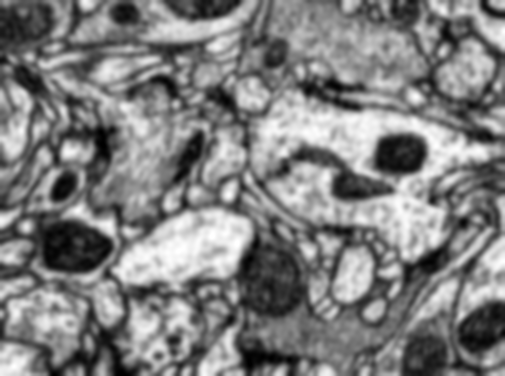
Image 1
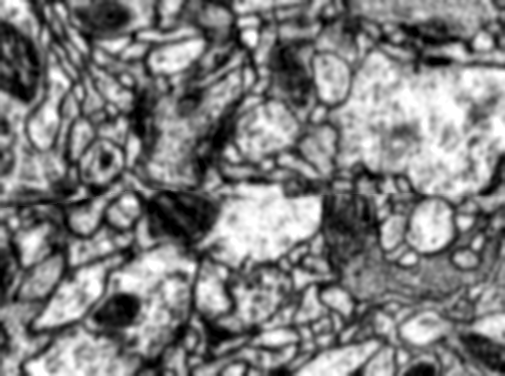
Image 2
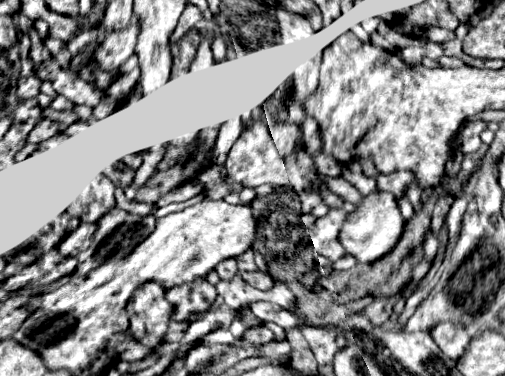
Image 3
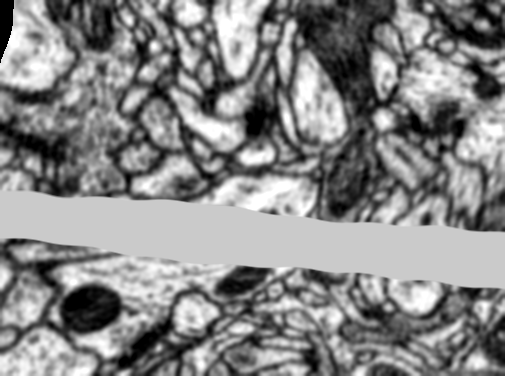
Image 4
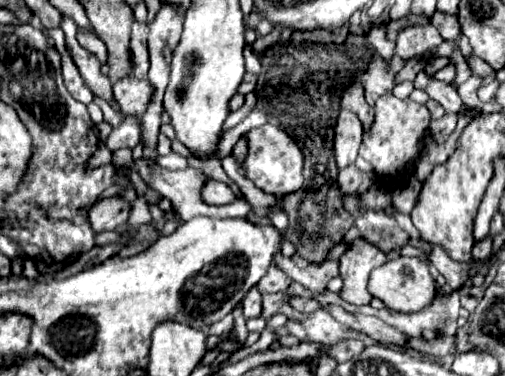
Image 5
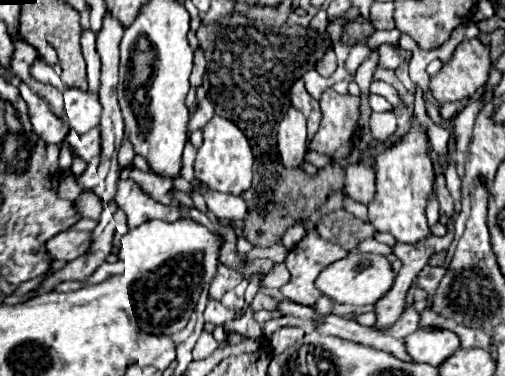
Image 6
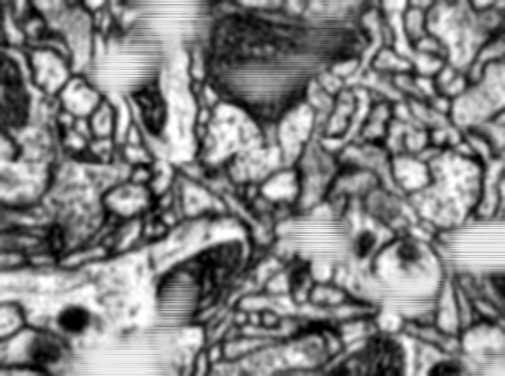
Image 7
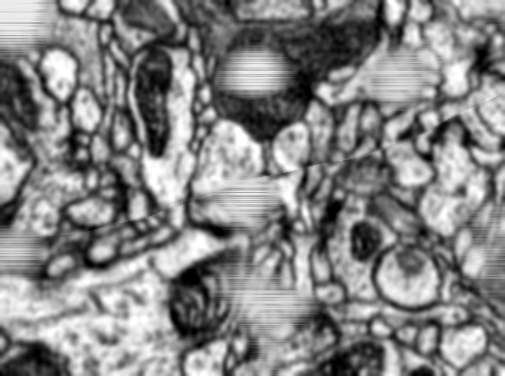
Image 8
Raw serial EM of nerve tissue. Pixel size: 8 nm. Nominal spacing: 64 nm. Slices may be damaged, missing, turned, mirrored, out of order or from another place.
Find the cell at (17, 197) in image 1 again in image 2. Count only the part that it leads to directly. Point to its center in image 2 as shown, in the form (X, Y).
(83, 133)

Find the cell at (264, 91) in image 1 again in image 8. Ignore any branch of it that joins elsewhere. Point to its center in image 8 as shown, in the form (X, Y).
(291, 150)

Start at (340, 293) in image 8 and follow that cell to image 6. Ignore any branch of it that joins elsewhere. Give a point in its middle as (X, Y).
(261, 302)

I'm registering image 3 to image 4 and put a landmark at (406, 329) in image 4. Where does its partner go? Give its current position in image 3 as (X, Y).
(366, 282)

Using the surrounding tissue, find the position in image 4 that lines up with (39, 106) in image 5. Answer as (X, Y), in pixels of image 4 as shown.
(92, 26)

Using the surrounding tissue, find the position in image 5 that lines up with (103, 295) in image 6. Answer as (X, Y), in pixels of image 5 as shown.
(145, 266)

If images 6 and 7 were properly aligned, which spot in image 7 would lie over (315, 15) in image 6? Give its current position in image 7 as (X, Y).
(336, 12)

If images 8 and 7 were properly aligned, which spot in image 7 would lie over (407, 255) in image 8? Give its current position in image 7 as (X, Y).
(410, 252)

